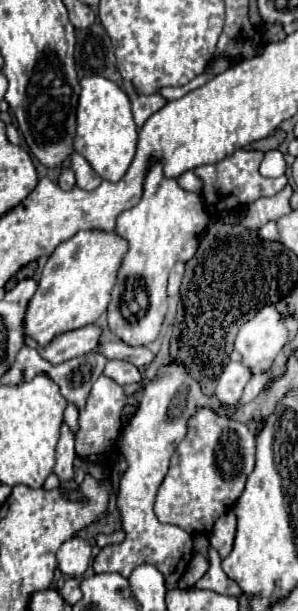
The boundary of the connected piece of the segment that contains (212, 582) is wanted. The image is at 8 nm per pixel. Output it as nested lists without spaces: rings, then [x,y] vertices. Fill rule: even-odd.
[[[209,545],[209,557],[211,557],[209,571],[203,575],[203,579],[195,587],[197,589],[211,589],[211,591],[223,593],[223,595],[239,595],[239,585],[225,575],[225,571],[221,569],[219,553],[211,545]]]

